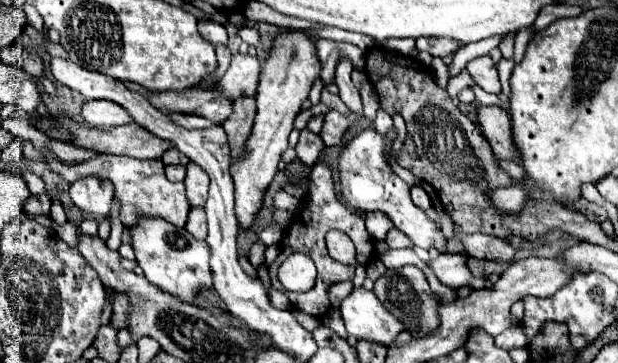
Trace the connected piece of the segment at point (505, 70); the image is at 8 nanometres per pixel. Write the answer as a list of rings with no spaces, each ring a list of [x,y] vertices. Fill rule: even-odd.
[[[501,60],[501,62],[497,64],[497,68],[499,68],[499,78],[501,78],[501,84],[503,84],[503,94],[505,94],[507,98],[511,96],[511,88],[509,88],[509,78],[511,78],[513,66],[515,66],[515,62],[513,62],[513,60]]]

